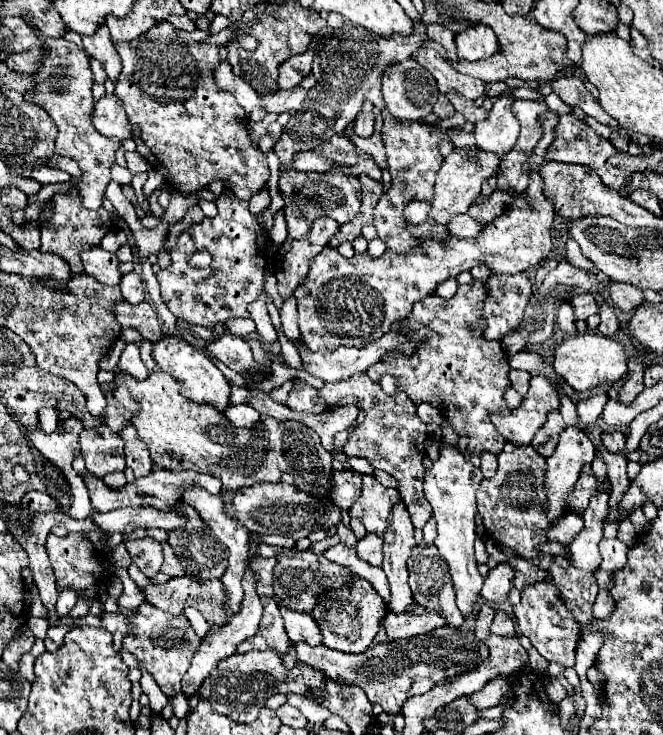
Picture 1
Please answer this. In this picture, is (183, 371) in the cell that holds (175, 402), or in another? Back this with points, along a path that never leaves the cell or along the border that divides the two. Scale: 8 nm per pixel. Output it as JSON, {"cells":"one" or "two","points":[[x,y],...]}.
{"cells":"two","points":[[159,369],[168,372],[168,374],[172,375],[172,378],[180,382],[181,387],[179,387],[179,391],[189,401],[208,405],[215,409]]}

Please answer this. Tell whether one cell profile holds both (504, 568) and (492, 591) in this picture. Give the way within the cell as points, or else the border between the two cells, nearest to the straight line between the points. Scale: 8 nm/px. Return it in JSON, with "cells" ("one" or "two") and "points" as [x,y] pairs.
{"cells":"one","points":[[496,579]]}

